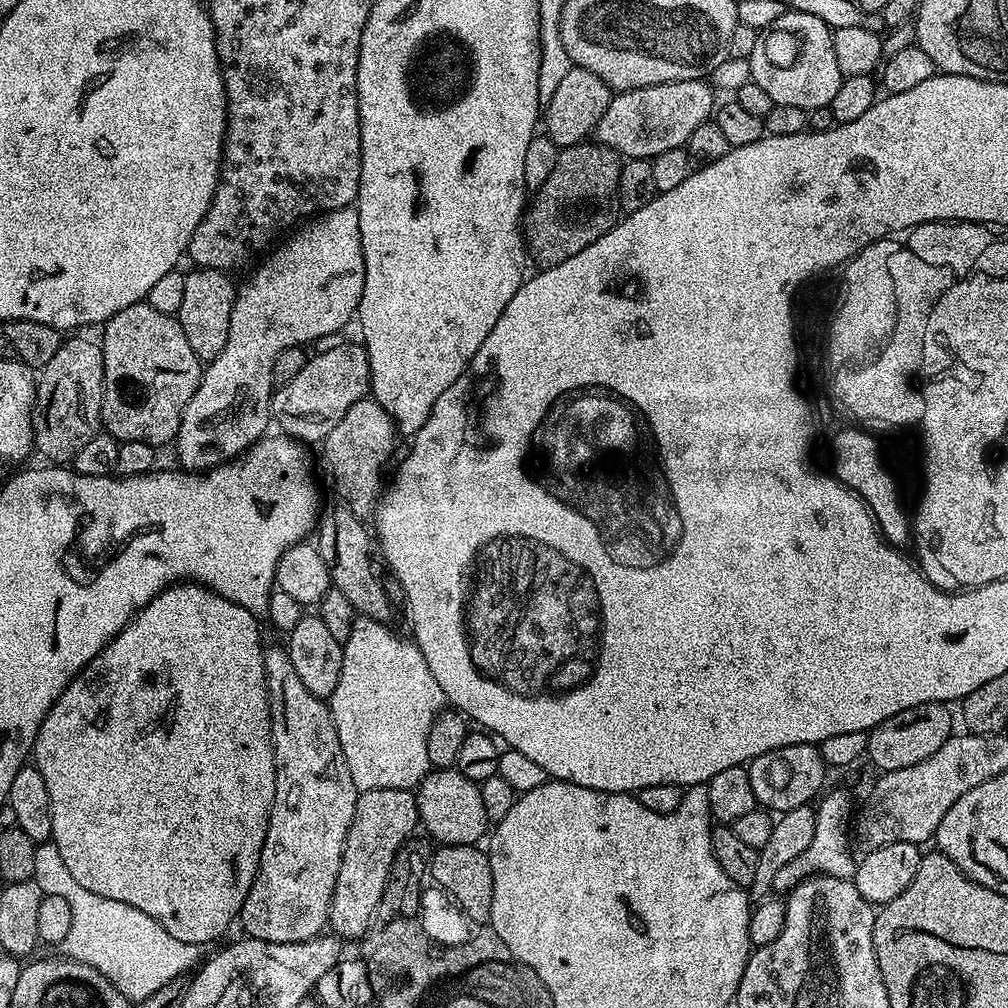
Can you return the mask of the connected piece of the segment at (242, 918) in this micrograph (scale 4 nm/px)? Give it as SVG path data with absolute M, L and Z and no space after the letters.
M269 647L265 651L264 677L272 715L272 749L276 751L276 793L272 809L268 811L268 829L256 877L240 907L238 924L244 927L243 935L253 940L304 944L317 939L329 923L340 859L346 834L354 822L358 793L338 742L338 730L334 730L331 707L306 690L283 647Z

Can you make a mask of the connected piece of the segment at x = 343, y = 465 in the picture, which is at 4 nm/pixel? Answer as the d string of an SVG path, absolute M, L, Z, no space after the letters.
M365 398L354 402L354 406L350 406L350 410L342 414L342 422L338 422L338 426L334 426L334 430L330 430L330 434L326 434L326 438L319 445L319 467L320 464L324 467L325 474L332 479L333 490L344 499L341 500L343 507L349 508L353 516L368 518L375 513L382 495L380 475L384 472L384 463L391 458L392 451L396 448L396 440L398 441L398 433L392 416L386 414L386 410L382 410L382 406L376 400Z

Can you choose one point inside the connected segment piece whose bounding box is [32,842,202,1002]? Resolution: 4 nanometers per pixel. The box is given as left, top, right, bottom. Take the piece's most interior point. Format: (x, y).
(139, 955)

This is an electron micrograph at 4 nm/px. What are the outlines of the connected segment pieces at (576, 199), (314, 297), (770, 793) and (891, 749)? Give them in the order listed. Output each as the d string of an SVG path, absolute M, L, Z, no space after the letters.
M595 142L561 148L558 155L560 155L560 161L557 162L556 169L541 182L540 189L533 196L531 193L522 217L524 247L527 255L531 259L533 256L540 266L551 266L558 262L566 262L566 258L574 258L574 254L586 250L590 242L598 242L602 234L609 232L618 223L616 191L622 157L605 144Z
M349 206L347 208L339 208L333 212L323 213L319 218L309 219L304 226L305 228L301 232L293 231L291 233L293 236L244 285L242 283L239 285L236 293L236 301L234 302L234 310L230 310L230 334L226 338L226 346L222 350L222 354L218 354L212 360L207 361L206 367L203 369L200 377L198 390L194 390L194 398L190 398L190 402L186 402L186 410L182 414L182 422L180 423L180 429L176 435L174 444L175 447L178 446L180 448L205 448L205 465L215 466L227 461L229 458L239 457L241 453L251 448L257 440L261 439L269 431L268 424L270 425L272 393L274 391L272 367L274 366L274 358L278 358L278 354L282 350L308 346L326 334L340 332L347 326L348 319L351 316L353 319L357 315L360 307L360 299L362 298L362 290L364 289L364 255L362 254L360 227L358 226L358 214L356 213L355 207Z
M795 744L756 756L747 765L750 786L754 786L757 805L773 813L789 812L803 804L812 804L821 795L826 765L814 744Z
M947 703L919 704L910 706L910 710L902 710L902 714L894 714L894 718L886 718L876 728L868 733L867 759L880 768L881 773L894 770L906 770L906 766L914 766L914 762L922 762L922 758L930 758L942 742L953 735L952 712Z

